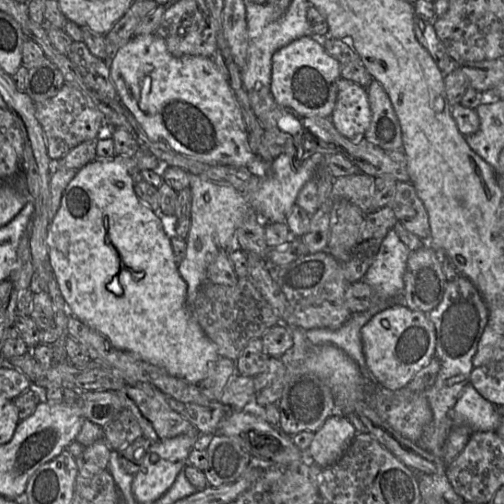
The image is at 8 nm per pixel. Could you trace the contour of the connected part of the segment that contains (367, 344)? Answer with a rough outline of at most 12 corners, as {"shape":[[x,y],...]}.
{"shape":[[393,303],[361,329],[373,379],[405,387],[435,357],[428,314]]}

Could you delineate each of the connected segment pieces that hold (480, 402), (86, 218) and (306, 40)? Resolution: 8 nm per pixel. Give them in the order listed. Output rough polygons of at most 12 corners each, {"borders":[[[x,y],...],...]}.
{"borders":[[[469,382],[453,407],[453,427],[496,431],[502,416]],[[142,152],[95,159],[50,223],[70,313],[198,384],[219,359]],[[313,36],[272,56],[270,91],[302,117],[330,118],[339,62]]]}

